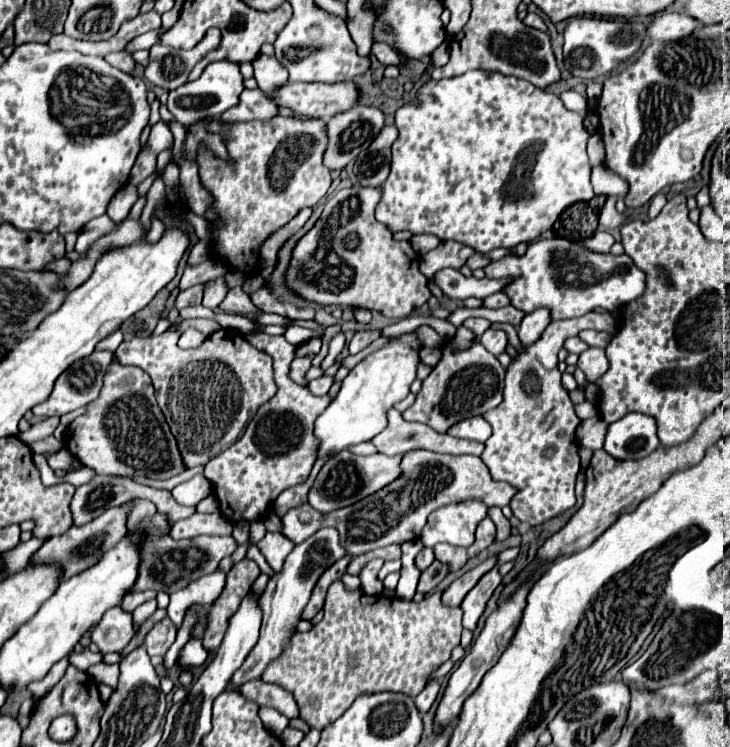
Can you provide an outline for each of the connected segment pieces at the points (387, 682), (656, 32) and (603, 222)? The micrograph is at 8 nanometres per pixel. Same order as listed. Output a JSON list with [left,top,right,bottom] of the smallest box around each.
[[261,581,461,731],[647,13,701,41],[599,197,625,231]]

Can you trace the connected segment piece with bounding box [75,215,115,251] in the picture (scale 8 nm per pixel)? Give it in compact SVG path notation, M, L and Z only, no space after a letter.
M101 215L101 217L89 221L89 223L81 229L75 249L77 249L77 251L85 251L93 241L97 241L101 235L105 235L107 231L113 231L113 229L115 229L115 223L113 223L107 215Z

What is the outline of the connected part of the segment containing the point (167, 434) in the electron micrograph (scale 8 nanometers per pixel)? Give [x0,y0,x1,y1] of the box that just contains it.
[65,365,183,479]

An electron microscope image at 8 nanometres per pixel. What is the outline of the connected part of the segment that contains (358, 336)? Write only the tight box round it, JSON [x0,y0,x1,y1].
[349,329,381,355]

